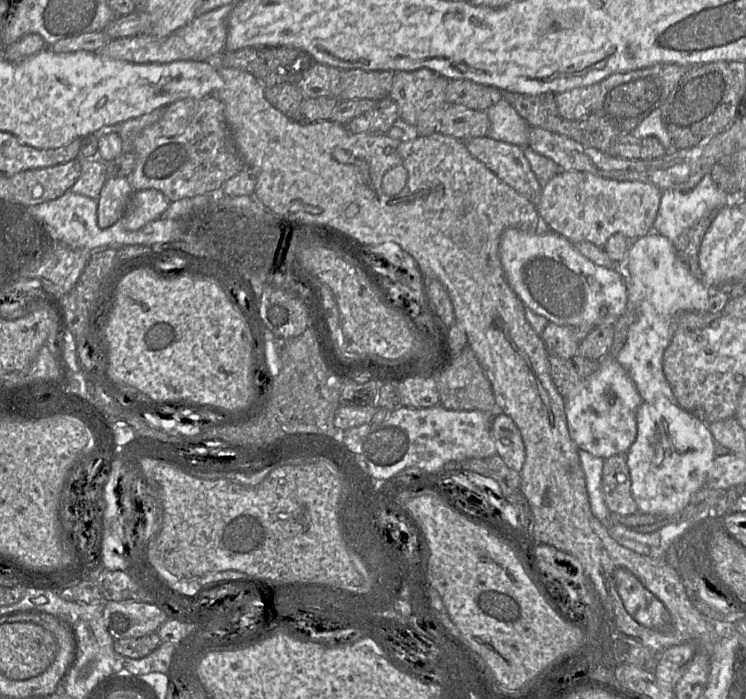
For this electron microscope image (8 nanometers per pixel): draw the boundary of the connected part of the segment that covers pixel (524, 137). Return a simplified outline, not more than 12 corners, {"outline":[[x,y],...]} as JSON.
{"outline":[[505,99],[486,111],[488,137],[527,147],[530,126]]}

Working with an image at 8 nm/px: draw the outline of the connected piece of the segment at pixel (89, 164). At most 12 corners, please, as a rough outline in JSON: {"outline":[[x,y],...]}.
{"outline":[[77,159],[81,173],[70,190],[98,201],[107,164]]}

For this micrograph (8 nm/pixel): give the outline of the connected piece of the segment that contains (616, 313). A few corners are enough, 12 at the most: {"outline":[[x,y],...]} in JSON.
{"outline":[[506,229],[499,255],[524,306],[595,328],[626,311],[625,272],[549,229]]}

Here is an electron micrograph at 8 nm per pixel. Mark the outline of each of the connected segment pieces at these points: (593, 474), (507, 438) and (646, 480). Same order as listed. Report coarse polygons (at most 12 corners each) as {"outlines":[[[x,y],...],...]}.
{"outlines":[[[579,450],[590,509],[607,529],[611,513],[602,491],[604,459]],[[502,412],[491,421],[496,454],[521,472],[525,446],[514,421]],[[643,401],[626,452],[637,509],[675,515],[716,457],[707,424]]]}

